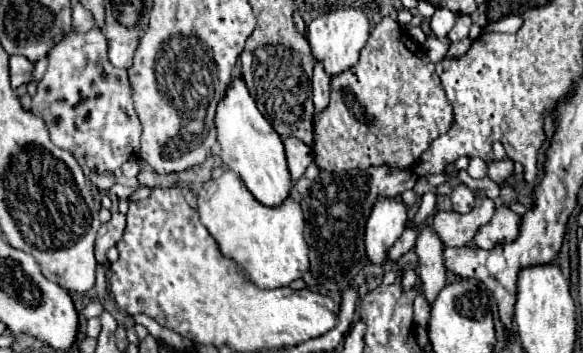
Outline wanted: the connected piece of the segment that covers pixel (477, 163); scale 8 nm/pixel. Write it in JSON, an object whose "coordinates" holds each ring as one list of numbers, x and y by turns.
{"coordinates":[[472,158,472,160,470,160,468,174,470,174,472,178,484,178,484,176,486,176,486,170,488,170,488,166,486,166,486,162,484,162,482,158]]}

